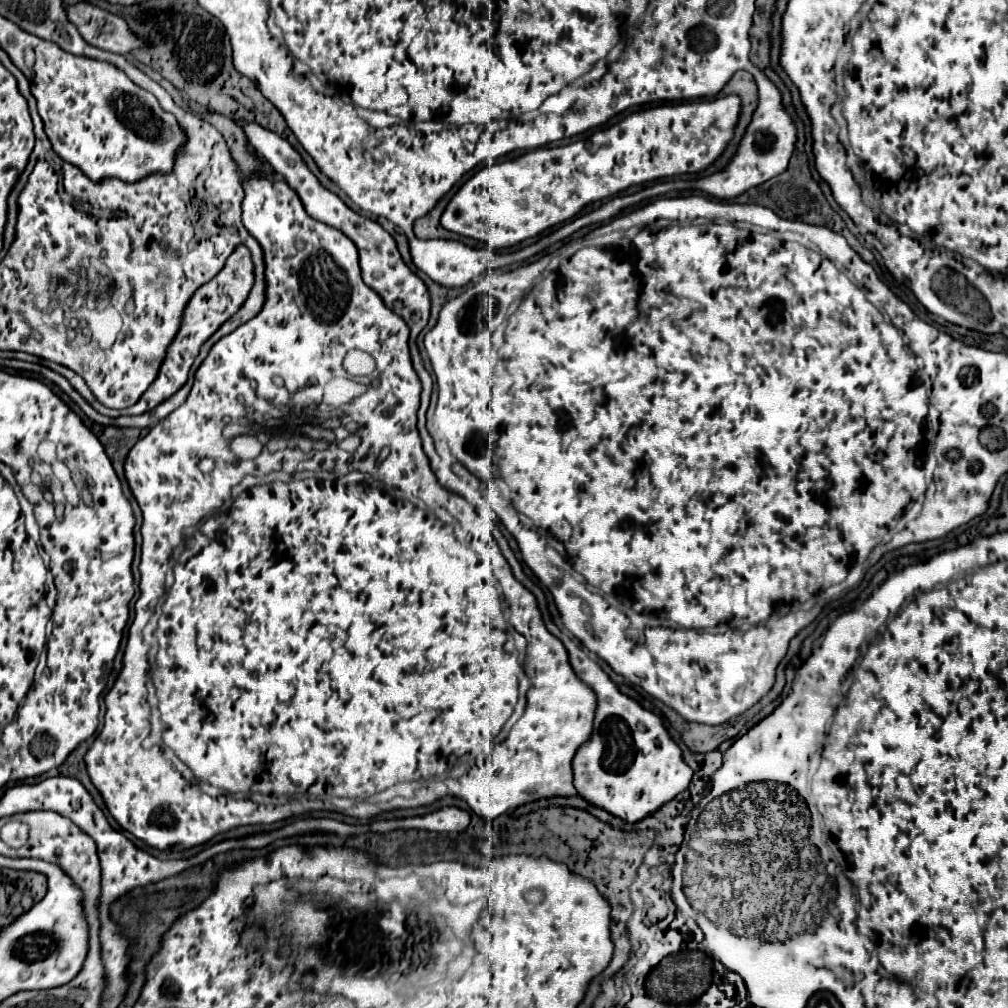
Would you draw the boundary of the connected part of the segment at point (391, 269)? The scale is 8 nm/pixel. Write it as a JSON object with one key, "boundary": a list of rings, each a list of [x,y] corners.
{"boundary":[[[235,121],[243,131],[245,131],[245,137],[249,141],[249,145],[261,155],[265,157],[271,167],[285,177],[285,181],[297,191],[297,195],[301,197],[303,205],[305,205],[305,211],[317,219],[317,221],[323,221],[339,231],[343,231],[347,237],[351,237],[351,241],[357,245],[359,249],[359,263],[361,263],[361,277],[363,281],[375,289],[385,305],[389,309],[393,309],[397,315],[401,315],[405,319],[405,323],[409,325],[409,350],[411,359],[413,359],[413,367],[423,383],[423,393],[431,393],[431,375],[427,373],[427,369],[423,367],[423,359],[419,355],[419,349],[416,345],[416,339],[421,332],[421,329],[427,325],[429,321],[429,311],[431,311],[431,299],[429,299],[429,291],[427,291],[427,285],[403,263],[401,255],[399,255],[399,249],[395,245],[395,239],[375,221],[355,213],[353,209],[349,209],[335,193],[327,191],[319,181],[317,177],[307,169],[307,165],[303,163],[301,155],[277,133],[257,125],[257,123],[251,123],[251,121]]]}

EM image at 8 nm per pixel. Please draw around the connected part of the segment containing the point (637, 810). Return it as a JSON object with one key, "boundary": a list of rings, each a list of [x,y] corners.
{"boundary":[[[511,557],[507,561],[513,569],[513,575],[531,593],[535,593],[549,631],[563,641],[565,649],[569,651],[569,661],[579,679],[583,679],[597,693],[593,735],[573,759],[575,789],[591,805],[605,809],[607,813],[627,823],[637,823],[645,817],[651,817],[657,809],[661,809],[661,805],[669,803],[677,793],[685,791],[689,787],[689,781],[693,779],[693,769],[683,761],[681,747],[671,739],[661,717],[643,709],[635,699],[623,695],[609,679],[609,675],[593,659],[589,659],[577,643],[573,643],[559,627],[553,625],[551,615],[547,613],[549,607],[543,589],[523,573],[517,557]]]}

